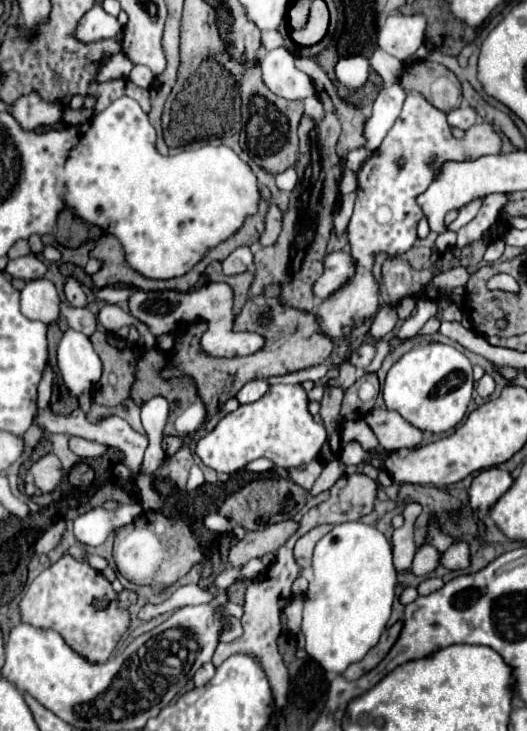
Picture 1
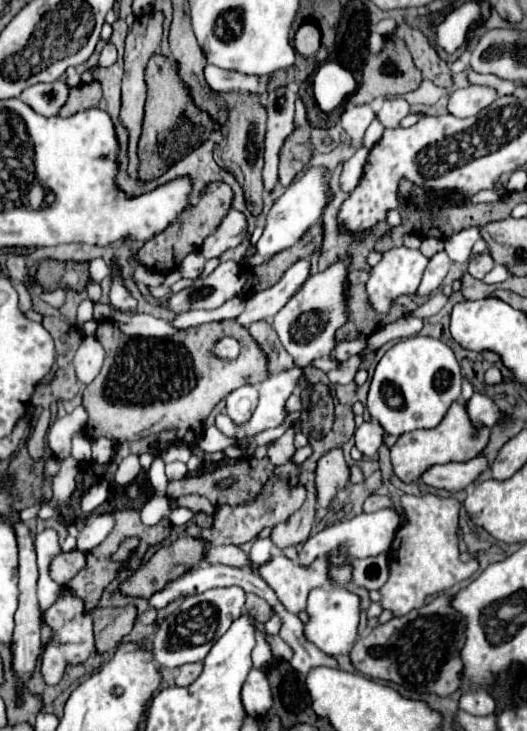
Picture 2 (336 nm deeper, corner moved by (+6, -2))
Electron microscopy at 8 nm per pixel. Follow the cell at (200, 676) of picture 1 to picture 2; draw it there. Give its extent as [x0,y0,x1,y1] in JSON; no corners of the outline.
[176,663,202,687]

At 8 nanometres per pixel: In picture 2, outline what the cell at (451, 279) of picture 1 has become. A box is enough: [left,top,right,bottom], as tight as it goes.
[468,253,494,279]

